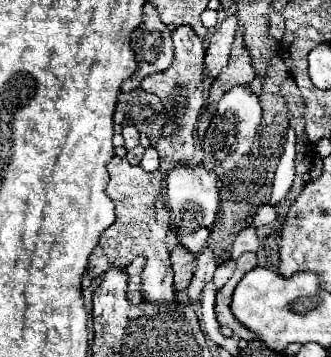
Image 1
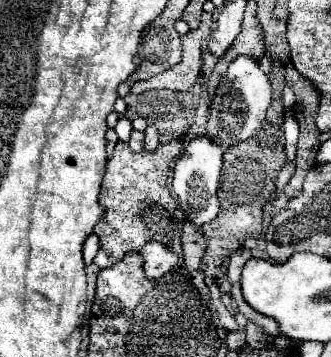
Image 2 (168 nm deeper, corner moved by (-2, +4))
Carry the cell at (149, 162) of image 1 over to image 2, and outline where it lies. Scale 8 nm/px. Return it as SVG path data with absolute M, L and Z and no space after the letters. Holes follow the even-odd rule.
M148 126L146 130L144 130L144 148L148 150L148 152L154 152L156 148L158 148L158 130L154 128L154 126Z

